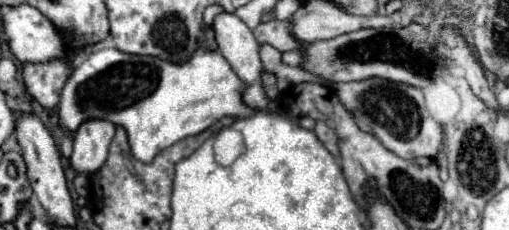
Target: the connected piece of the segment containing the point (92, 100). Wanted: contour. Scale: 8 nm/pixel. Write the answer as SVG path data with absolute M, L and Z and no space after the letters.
M99 49L85 57L69 77L59 103L59 125L75 135L81 123L105 119L127 131L131 155L151 163L159 151L173 143L199 135L221 117L247 117L253 113L241 101L243 83L217 51L197 49L187 65L155 61L119 53L119 49Z

